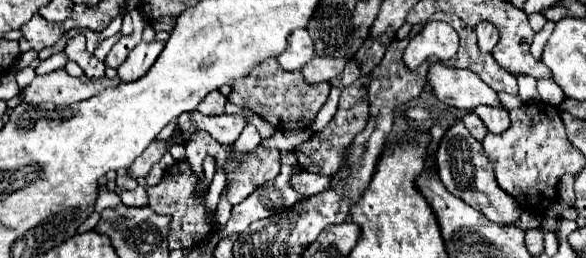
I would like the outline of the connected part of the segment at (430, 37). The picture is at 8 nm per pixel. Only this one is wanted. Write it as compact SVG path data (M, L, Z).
M428 21L420 33L410 39L404 51L408 69L416 69L426 59L450 59L458 51L458 33L442 21Z

